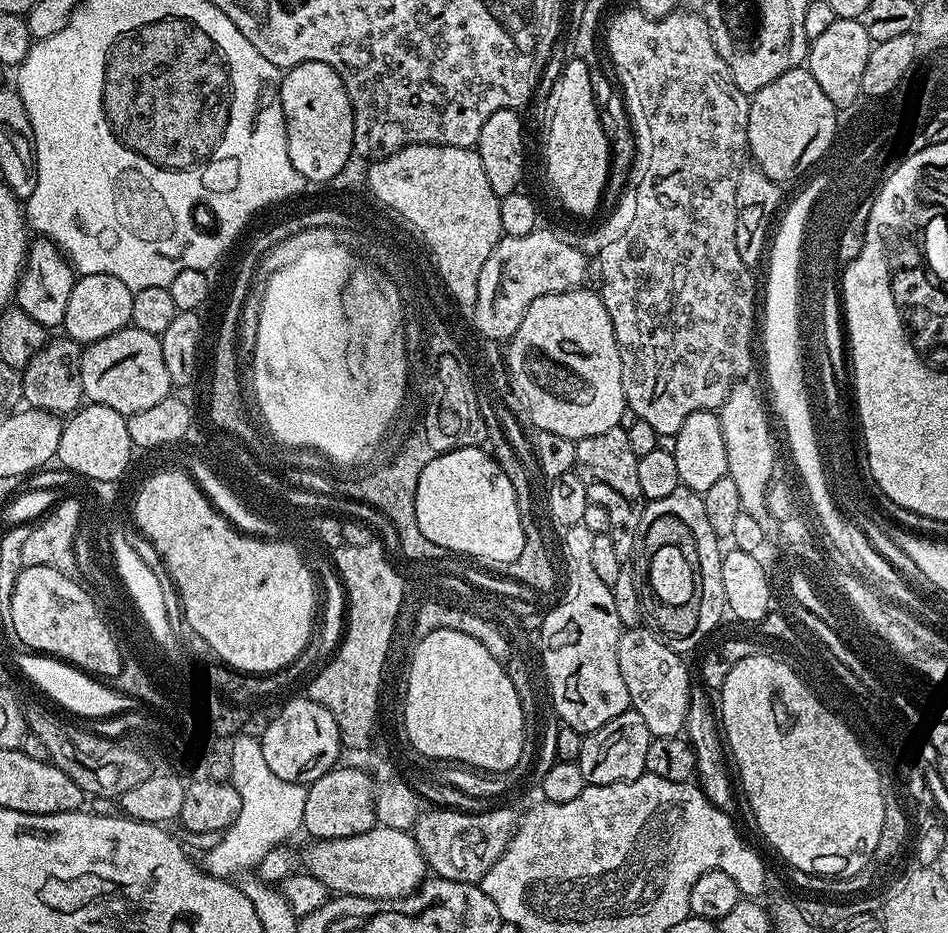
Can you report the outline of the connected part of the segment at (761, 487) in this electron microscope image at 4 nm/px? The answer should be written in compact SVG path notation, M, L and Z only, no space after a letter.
M737 382L724 399L724 404L718 409L722 438L726 442L726 458L728 459L728 474L734 478L738 486L738 495L742 498L744 512L750 518L761 522L769 519L768 485L773 483L772 471L776 468L776 444L772 441L772 428L768 425L768 416L764 413L766 404L760 401L760 396L748 385L748 382Z

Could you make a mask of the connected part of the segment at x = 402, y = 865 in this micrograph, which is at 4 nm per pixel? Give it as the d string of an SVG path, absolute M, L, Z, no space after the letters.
M377 826L369 832L354 834L350 838L313 839L311 843L302 852L303 871L318 878L322 886L326 886L332 894L399 900L400 897L409 896L416 891L424 883L429 871L411 831Z

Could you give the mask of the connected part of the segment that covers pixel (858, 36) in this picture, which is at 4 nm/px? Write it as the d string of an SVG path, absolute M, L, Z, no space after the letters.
M839 18L830 22L830 26L826 26L824 33L818 34L818 38L810 41L806 61L807 70L814 76L819 86L822 86L823 93L826 94L827 98L830 98L837 109L848 107L859 100L862 73L866 70L866 58L870 58L872 45L870 34L866 34L866 26L862 26L859 20L841 20Z

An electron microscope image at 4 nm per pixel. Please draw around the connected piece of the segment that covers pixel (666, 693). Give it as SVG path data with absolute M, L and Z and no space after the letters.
M647 626L624 628L618 638L618 670L622 670L622 682L626 682L631 711L642 714L652 736L679 736L685 731L694 679L684 660Z

